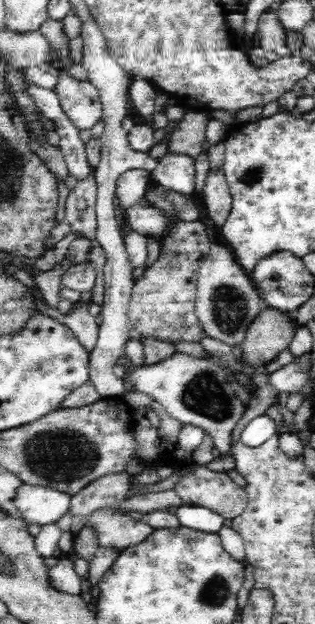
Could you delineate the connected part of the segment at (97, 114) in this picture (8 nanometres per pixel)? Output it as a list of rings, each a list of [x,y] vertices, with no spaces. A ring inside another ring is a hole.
[[[61,70],[53,89],[59,97],[64,113],[78,131],[89,130],[102,119],[103,109],[99,90],[88,80],[78,80]]]

